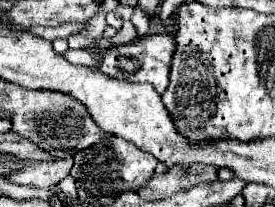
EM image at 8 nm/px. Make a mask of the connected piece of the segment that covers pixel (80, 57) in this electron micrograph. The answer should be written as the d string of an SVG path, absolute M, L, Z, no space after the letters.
M68 49L64 53L64 59L74 63L74 65L84 65L84 67L96 67L98 65L98 59L92 53L82 51L82 49Z

